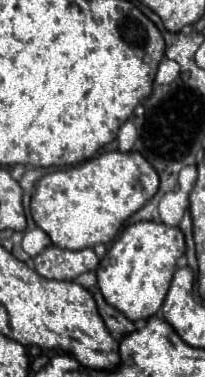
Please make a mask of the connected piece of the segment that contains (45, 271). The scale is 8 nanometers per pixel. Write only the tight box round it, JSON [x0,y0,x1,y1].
[34,246,98,280]

